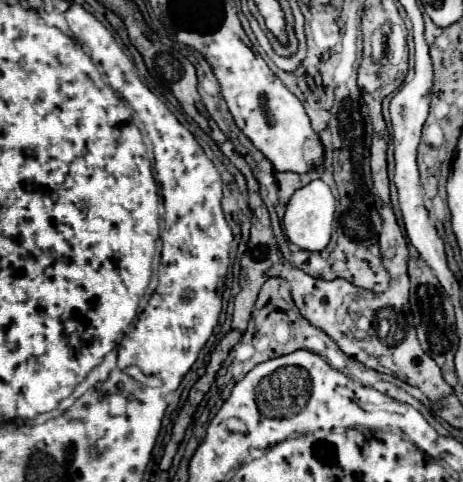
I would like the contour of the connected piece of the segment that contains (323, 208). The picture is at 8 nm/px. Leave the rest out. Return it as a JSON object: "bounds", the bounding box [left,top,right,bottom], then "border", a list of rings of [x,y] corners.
{"bounds":[284,179,336,251],"border":[[[322,179],[310,181],[306,187],[300,187],[292,199],[286,205],[286,215],[284,215],[284,231],[288,239],[298,245],[300,249],[306,251],[322,251],[332,235],[332,221],[334,221],[334,207],[336,199],[330,191],[330,187]]]}

